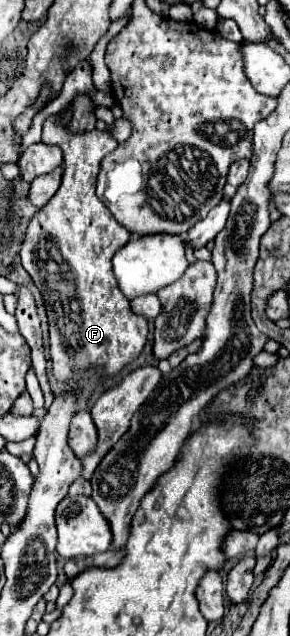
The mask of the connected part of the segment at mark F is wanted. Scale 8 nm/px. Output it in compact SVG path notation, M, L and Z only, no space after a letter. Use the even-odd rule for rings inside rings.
M51 115L43 123L43 143L57 145L63 149L65 153L63 179L59 191L49 199L45 207L41 207L33 215L19 257L21 257L21 265L31 275L31 279L35 281L35 285L39 287L45 299L47 317L49 317L49 335L51 335L49 353L53 361L53 375L59 381L77 379L85 375L85 371L91 365L97 365L97 369L103 375L115 375L141 353L147 341L147 319L143 315L133 313L131 301L121 293L111 269L113 255L131 239L131 233L123 225L119 225L115 217L111 217L111 211L95 195L99 163L107 153L111 153L117 147L117 141L109 135L107 129L71 133L67 131L67 125L59 127L55 115Z

